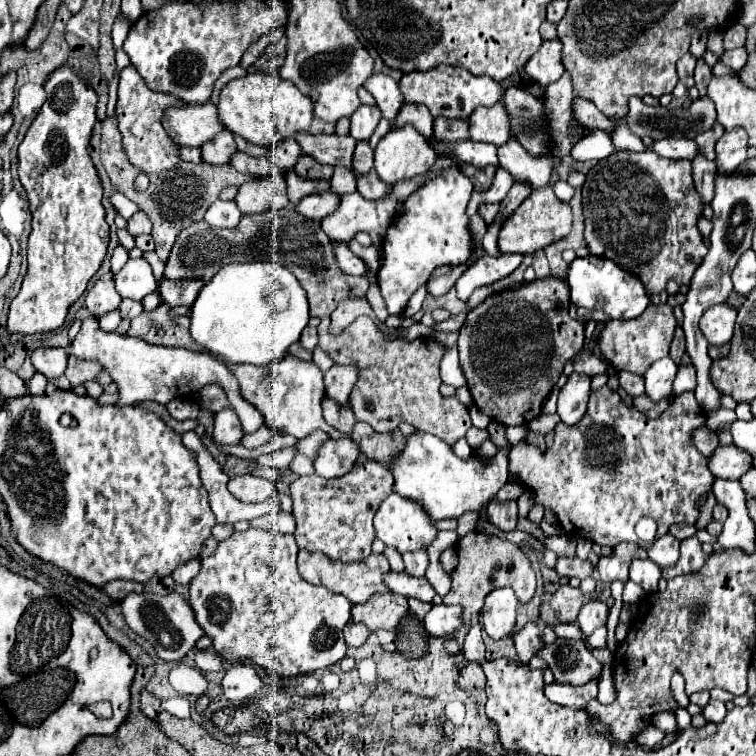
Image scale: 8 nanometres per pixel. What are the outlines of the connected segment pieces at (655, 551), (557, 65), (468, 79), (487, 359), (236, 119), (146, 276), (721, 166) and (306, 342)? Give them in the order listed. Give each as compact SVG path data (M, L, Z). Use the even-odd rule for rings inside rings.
M670 533L662 535L650 547L648 557L664 569L664 567L670 567L678 561L678 547L680 547L680 541L674 535L670 535Z
M560 39L544 41L542 47L530 57L530 61L524 67L524 71L542 87L546 87L546 83L552 83L554 79L560 79L562 69L564 65L562 65L562 41Z
M438 65L430 71L412 71L404 73L400 79L400 91L404 93L408 103L426 105L434 117L448 117L448 119L468 119L472 111L480 105L490 107L502 97L502 87L488 75L472 75L462 67L452 65Z
M546 277L504 289L500 293L492 293L486 297L484 303L468 311L458 337L460 365L464 377L468 379L468 389L474 397L474 403L484 415L506 425L516 423L526 425L540 415L542 405L552 387L558 383L558 377L562 375L566 361L578 355L584 345L586 323L580 319L572 319L568 309L570 309L568 283L558 277Z
M246 73L244 77L232 79L224 85L218 115L232 133L242 135L246 141L262 147L274 147L284 139L310 129L314 103L308 95L298 91L294 83L288 83L278 73Z
M144 257L128 259L126 267L122 267L122 271L114 275L114 283L120 297L128 297L134 301L142 301L148 293L154 293L158 289L152 267Z
M736 127L734 131L726 131L716 143L716 167L722 173L732 173L740 163L746 161L746 131Z
M308 325L308 327L302 331L300 343L302 343L304 349L312 351L312 349L318 345L318 331L316 331L316 327L310 327L310 325Z

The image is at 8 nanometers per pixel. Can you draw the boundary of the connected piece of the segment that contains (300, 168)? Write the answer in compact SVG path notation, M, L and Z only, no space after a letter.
M302 155L294 167L294 171L304 177L304 179L324 179L324 181L330 181L332 179L332 173L334 173L334 167L330 165L322 165L318 163L314 157L308 157L308 155Z

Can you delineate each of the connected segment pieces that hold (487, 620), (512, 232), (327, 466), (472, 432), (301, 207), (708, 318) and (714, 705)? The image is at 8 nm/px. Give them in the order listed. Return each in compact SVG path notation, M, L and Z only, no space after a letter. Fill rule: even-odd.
M494 589L484 603L482 609L482 623L486 633L492 639L508 637L516 625L516 609L520 601L512 589Z
M552 185L534 189L510 215L510 219L504 221L500 233L498 233L498 249L500 253L536 253L538 249L548 247L550 243L566 237L572 227L572 207L564 201L560 201Z
M328 439L320 445L314 457L314 469L318 475L334 479L350 471L350 465L354 465L354 459L358 459L358 455L360 449L352 439Z
M470 427L468 429L468 433L466 433L466 439L468 439L468 443L470 443L470 447L478 447L484 439L488 439L490 435L488 435L488 431L484 431L484 429L478 429L478 427Z
M326 191L326 193L314 193L302 199L302 203L296 205L296 211L306 215L308 219L324 219L338 205L340 205L340 195L334 191Z
M722 303L722 305L712 305L704 311L700 317L700 331L708 339L710 345L724 345L732 339L736 323L736 309Z
M710 699L710 703L708 703L708 705L706 705L702 711L704 711L704 717L706 717L706 721L722 723L722 719L726 717L726 705L724 705L724 701Z

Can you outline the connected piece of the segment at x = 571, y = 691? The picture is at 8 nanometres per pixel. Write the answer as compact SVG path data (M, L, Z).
M600 678L593 679L584 685L580 685L580 687L554 682L553 684L545 685L544 693L553 703L558 703L563 707L580 709L586 703L590 703L592 699L596 699L599 680Z

